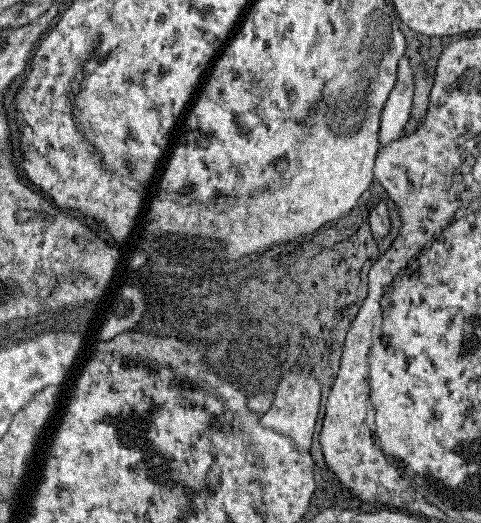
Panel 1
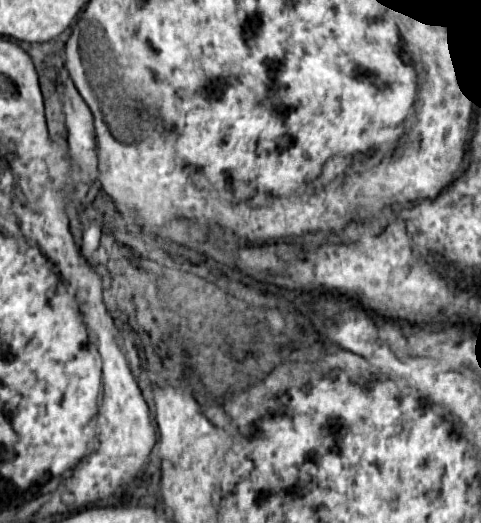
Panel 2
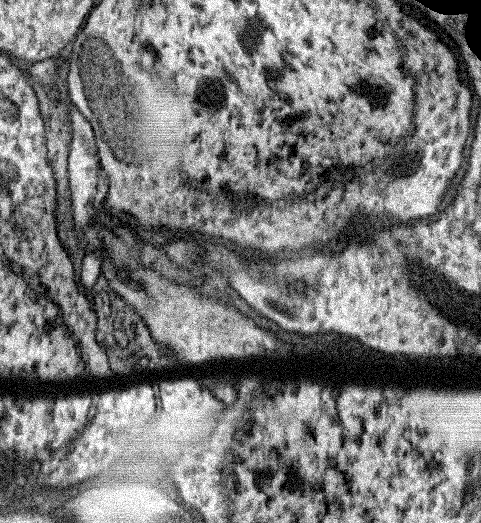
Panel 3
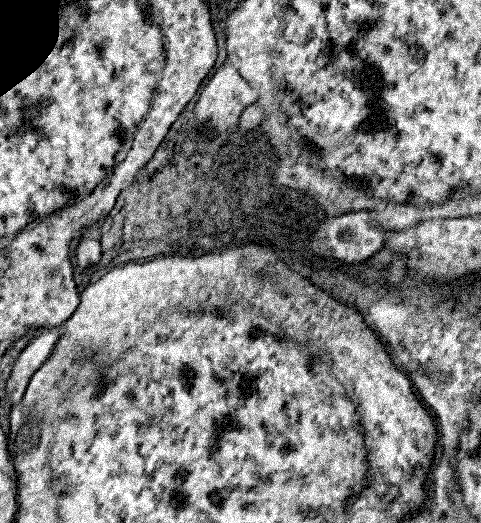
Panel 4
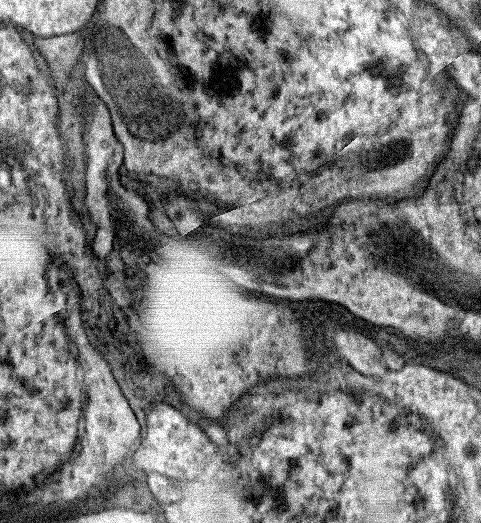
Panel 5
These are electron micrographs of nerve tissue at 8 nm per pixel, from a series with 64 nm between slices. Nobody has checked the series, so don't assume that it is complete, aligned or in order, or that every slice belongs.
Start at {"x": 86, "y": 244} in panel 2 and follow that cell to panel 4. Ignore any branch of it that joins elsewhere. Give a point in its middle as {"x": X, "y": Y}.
{"x": 89, "y": 251}

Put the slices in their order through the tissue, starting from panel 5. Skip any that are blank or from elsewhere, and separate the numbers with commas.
5, 3, 2, 1, 4

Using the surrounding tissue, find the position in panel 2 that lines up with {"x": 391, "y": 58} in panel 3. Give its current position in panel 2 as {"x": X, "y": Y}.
{"x": 391, "y": 48}

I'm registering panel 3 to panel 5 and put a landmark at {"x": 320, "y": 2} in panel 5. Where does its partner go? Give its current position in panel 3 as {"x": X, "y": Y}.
{"x": 307, "y": 21}

